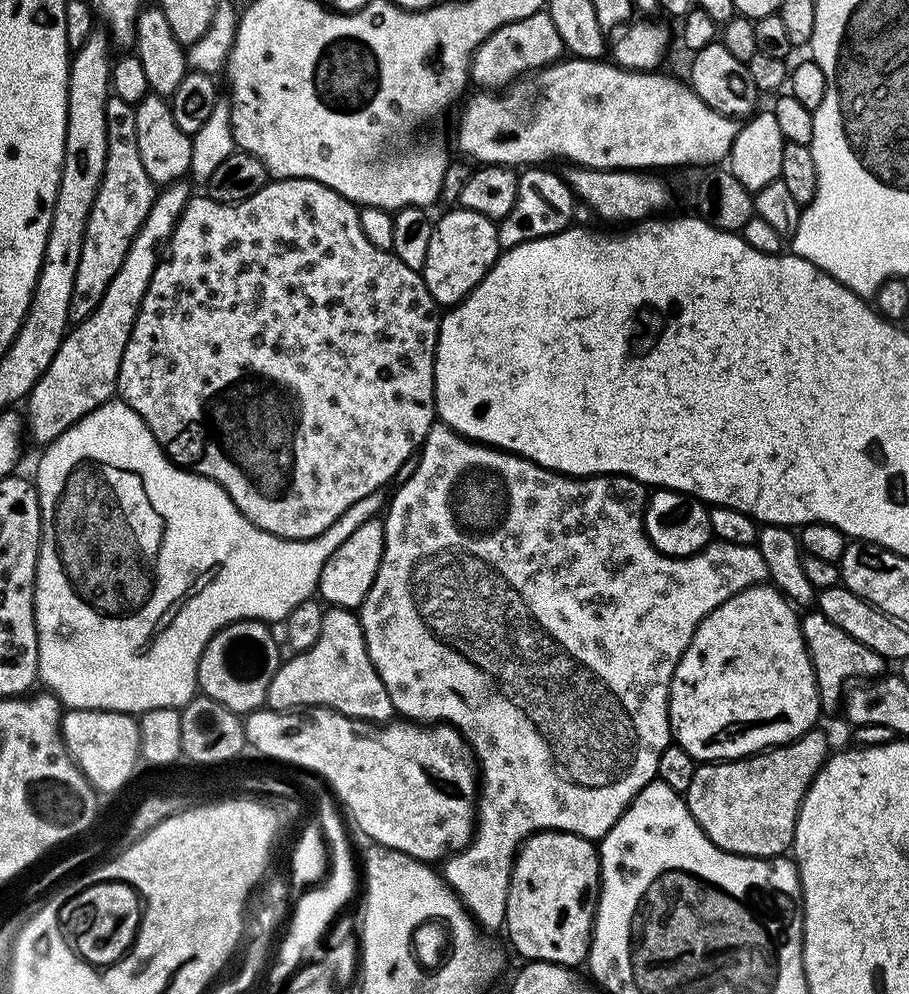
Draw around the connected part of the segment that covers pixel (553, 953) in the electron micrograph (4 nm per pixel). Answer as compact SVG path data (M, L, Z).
M536 832L520 845L520 851L512 863L503 931L508 932L513 950L525 956L525 961L541 960L575 969L576 964L583 965L588 958L599 894L600 853L593 841L573 832Z

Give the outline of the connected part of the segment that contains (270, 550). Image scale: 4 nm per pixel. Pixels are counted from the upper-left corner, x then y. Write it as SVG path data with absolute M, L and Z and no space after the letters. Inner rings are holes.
M109 402L103 404L101 408L94 409L89 416L83 416L78 423L70 426L70 430L62 433L53 444L47 445L43 452L44 457L41 458L40 465L36 468L36 476L34 475L36 493L40 495L40 557L36 563L36 633L38 634L38 666L40 667L38 680L47 691L58 697L61 705L68 710L73 708L98 708L101 712L143 714L155 708L175 708L177 710L183 708L184 705L190 703L193 696L197 695L198 685L196 683L196 675L198 674L200 659L202 658L202 650L206 650L210 638L214 638L216 632L220 632L227 624L232 624L235 620L287 621L288 615L304 600L313 599L320 583L320 571L322 566L326 566L326 558L330 558L330 554L334 554L334 550L338 550L338 546L342 546L342 542L346 542L346 538L350 538L350 534L354 534L354 530L358 530L358 526L362 526L362 522L377 519L386 508L385 493L379 491L374 494L366 494L366 498L361 498L358 502L354 502L354 506L350 506L350 510L346 510L346 514L342 514L342 518L338 518L338 522L334 522L334 526L330 526L330 530L326 530L320 536L315 536L312 540L284 540L280 536L264 532L258 526L250 523L236 509L234 502L226 494L226 490L222 490L222 486L218 486L213 480L206 479L205 476L197 476L196 473L188 471L187 468L179 468L177 464L172 463L168 459L168 455L160 449L160 443L154 438L154 434L150 434L146 422L142 422L139 414L130 405L123 402Z

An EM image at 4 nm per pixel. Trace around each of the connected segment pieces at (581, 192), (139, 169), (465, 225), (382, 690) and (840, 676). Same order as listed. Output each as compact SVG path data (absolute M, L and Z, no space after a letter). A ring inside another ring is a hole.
M581 168L567 169L566 179L572 188L572 195L588 208L593 208L604 220L613 220L616 226L632 226L655 217L668 204L668 184L659 180L659 175L648 170L625 170L623 168Z
M109 95L106 102L106 122L108 123L108 153L106 170L100 183L90 218L86 222L86 234L82 242L82 258L78 258L78 274L74 278L72 295L72 320L85 320L98 306L106 286L118 274L118 266L126 258L126 250L138 234L150 206L156 200L157 189L142 166L142 154L138 154L136 137L136 110L133 105L116 95Z
M459 206L433 223L422 275L437 305L461 304L495 266L502 251L496 229L497 225L490 218Z
M329 607L322 618L322 634L318 642L314 642L314 646L310 646L305 652L295 653L291 658L293 660L285 659L281 663L280 669L270 682L267 707L277 710L333 708L343 716L353 716L355 720L388 722L393 719L394 709L390 702L390 694L386 694L386 686L382 686L382 678L374 662L370 662L360 618L353 609Z
M818 610L809 611L801 619L800 629L808 646L808 653L816 671L816 685L820 691L820 703L825 709L841 703L845 695L846 685L857 678L875 678L885 671L886 662L870 646L862 646L855 638L850 638L846 630L834 626L830 618L826 618Z

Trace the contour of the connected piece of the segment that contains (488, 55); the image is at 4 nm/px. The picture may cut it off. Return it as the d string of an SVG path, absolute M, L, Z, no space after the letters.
M541 10L530 14L530 18L522 18L494 30L494 34L474 50L468 74L471 83L479 89L503 90L521 76L555 64L565 52L562 38L558 38L558 30L554 30L554 18L550 18L548 11Z

